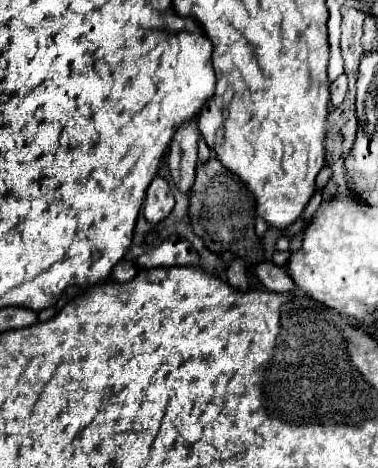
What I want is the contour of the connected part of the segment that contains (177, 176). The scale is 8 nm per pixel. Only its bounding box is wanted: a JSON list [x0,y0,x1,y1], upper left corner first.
[168,118,200,194]

